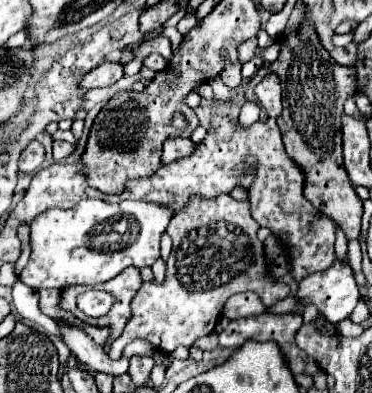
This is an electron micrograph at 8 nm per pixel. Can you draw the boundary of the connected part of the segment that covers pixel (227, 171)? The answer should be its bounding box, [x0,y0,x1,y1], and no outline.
[137,112,335,282]

